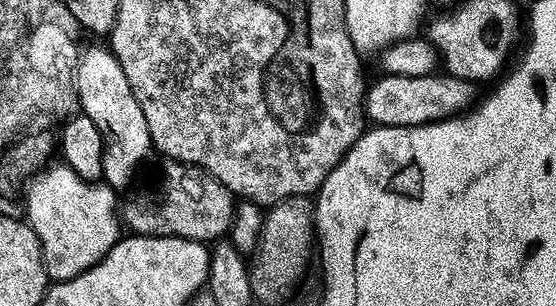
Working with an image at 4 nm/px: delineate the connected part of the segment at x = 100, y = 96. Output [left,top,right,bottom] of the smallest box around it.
[75,47,153,190]

